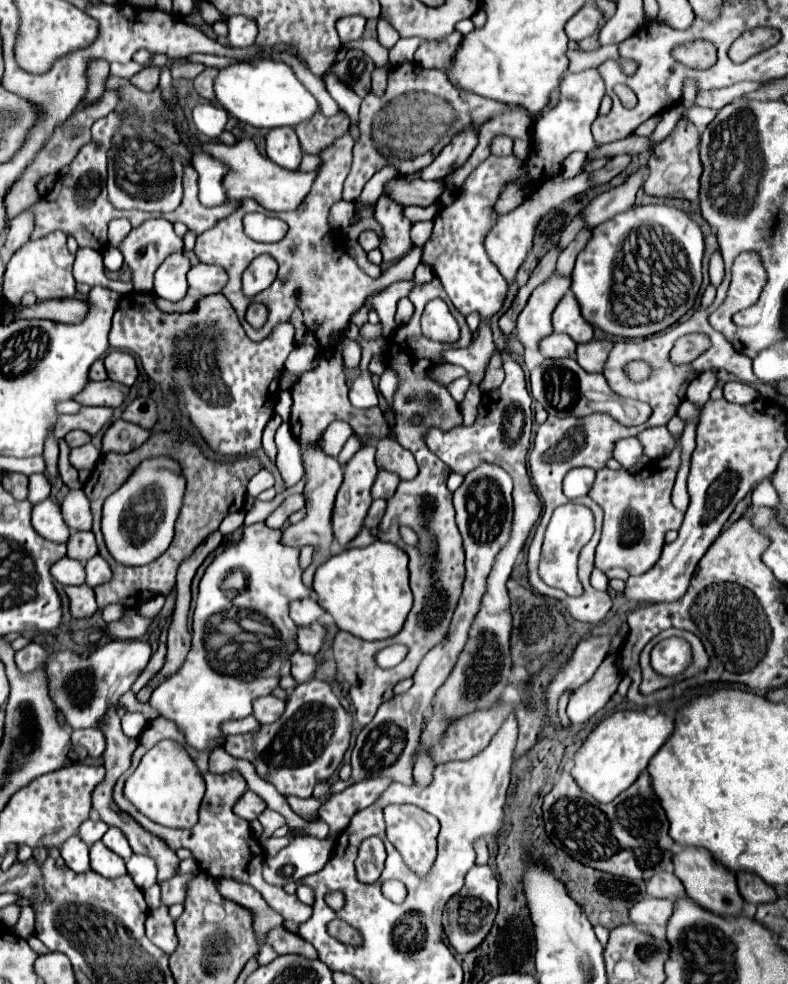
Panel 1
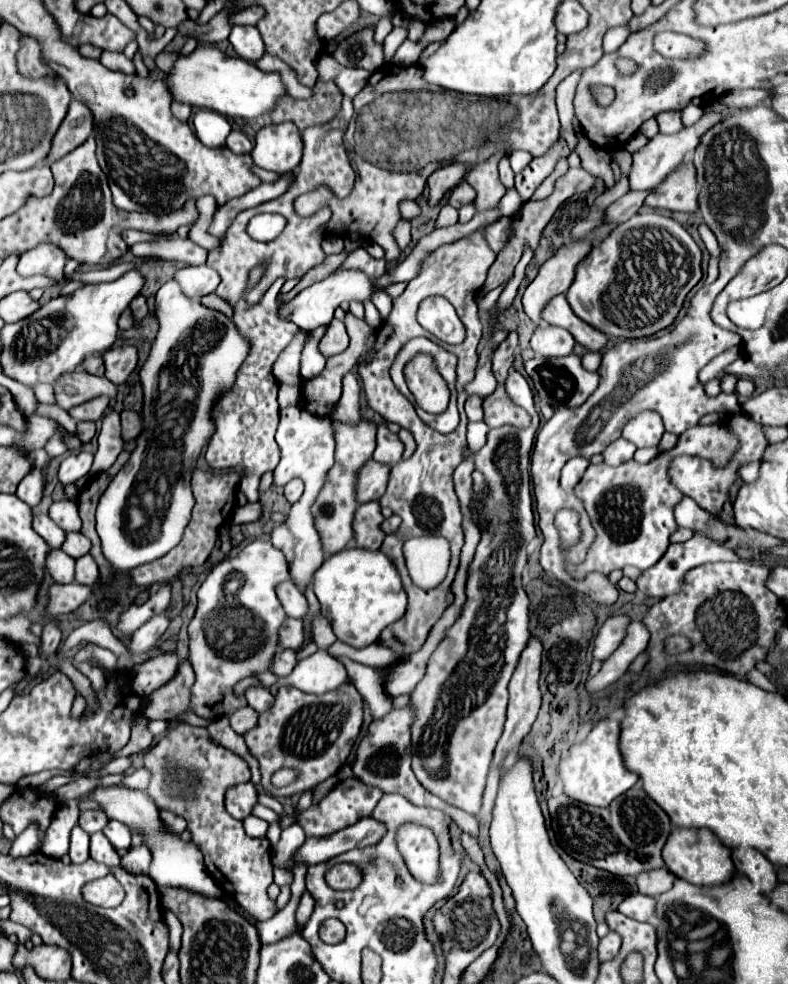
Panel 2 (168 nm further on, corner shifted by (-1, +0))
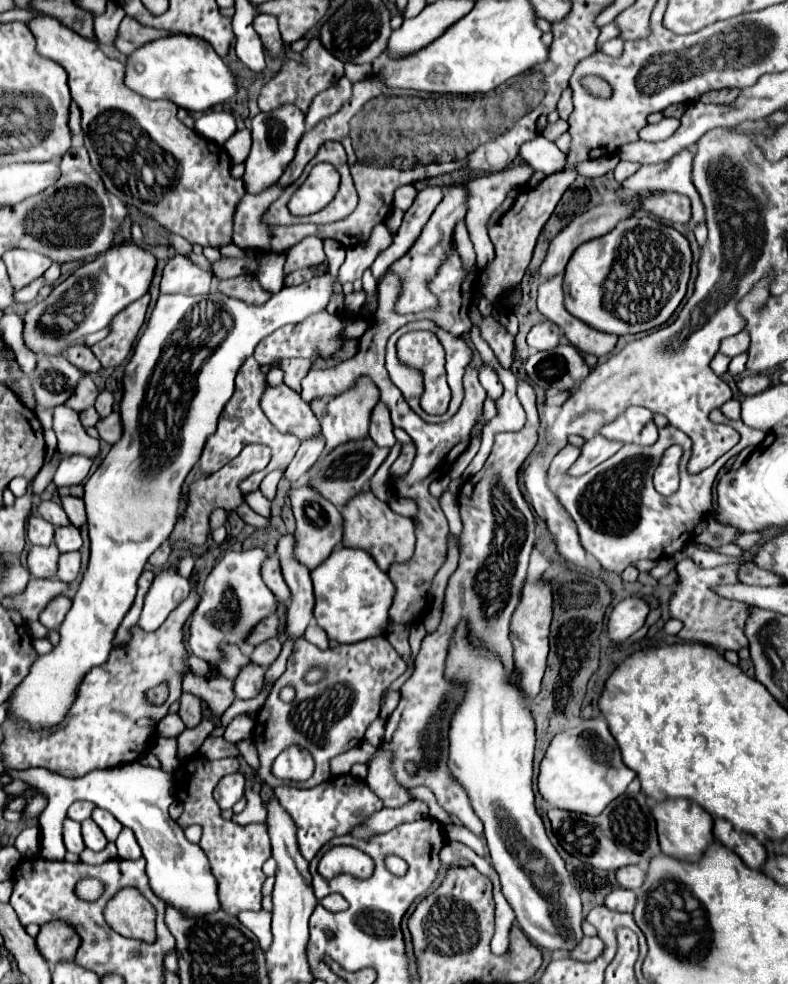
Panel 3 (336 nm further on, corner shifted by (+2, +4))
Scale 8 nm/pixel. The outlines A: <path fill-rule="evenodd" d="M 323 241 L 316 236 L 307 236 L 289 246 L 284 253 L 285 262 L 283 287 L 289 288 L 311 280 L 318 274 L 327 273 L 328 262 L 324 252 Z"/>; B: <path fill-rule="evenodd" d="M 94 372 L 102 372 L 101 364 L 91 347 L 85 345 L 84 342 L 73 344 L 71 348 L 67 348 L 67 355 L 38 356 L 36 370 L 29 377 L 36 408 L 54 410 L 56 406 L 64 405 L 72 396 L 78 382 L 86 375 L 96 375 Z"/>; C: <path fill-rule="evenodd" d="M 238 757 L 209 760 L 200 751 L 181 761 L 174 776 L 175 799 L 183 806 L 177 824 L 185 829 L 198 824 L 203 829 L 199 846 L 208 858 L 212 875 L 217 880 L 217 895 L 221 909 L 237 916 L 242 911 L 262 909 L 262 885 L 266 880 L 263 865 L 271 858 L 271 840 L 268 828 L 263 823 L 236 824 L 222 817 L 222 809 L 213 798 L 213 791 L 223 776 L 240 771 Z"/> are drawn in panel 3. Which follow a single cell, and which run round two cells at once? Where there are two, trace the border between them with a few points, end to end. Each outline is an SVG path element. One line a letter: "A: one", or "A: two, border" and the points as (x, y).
A: two, border (324, 261), (316, 265), (291, 270), (285, 274)
B: two, border (65, 355), (66, 358), (87, 374)
C: one

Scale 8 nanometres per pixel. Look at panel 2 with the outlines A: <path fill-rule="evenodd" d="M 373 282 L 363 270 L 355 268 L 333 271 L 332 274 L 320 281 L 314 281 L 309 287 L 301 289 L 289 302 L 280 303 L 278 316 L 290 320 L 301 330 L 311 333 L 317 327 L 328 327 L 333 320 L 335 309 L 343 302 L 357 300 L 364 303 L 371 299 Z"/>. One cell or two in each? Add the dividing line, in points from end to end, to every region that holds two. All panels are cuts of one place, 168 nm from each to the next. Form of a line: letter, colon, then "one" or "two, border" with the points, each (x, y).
A: one

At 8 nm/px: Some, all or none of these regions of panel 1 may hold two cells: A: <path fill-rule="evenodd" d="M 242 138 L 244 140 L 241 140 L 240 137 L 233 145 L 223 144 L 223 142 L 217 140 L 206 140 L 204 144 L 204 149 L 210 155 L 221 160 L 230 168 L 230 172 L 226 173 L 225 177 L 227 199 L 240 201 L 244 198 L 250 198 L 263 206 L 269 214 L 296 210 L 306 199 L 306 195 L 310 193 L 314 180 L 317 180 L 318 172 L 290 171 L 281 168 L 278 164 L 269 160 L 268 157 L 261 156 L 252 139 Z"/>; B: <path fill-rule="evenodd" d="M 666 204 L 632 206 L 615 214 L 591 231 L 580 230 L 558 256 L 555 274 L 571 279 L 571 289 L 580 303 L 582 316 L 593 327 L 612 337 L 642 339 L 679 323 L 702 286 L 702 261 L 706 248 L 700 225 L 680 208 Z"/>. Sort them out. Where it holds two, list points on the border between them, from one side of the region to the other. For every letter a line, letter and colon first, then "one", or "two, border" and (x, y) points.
A: one
B: two, border (591, 231), (584, 246), (576, 255), (572, 266), (571, 278)

